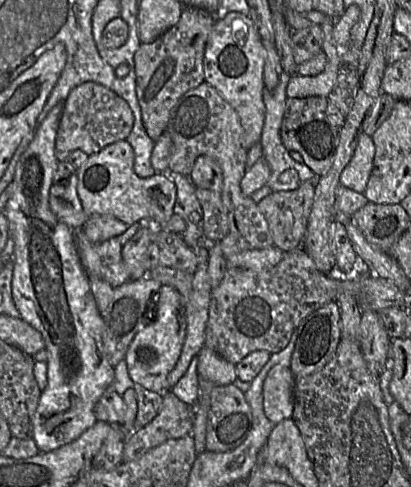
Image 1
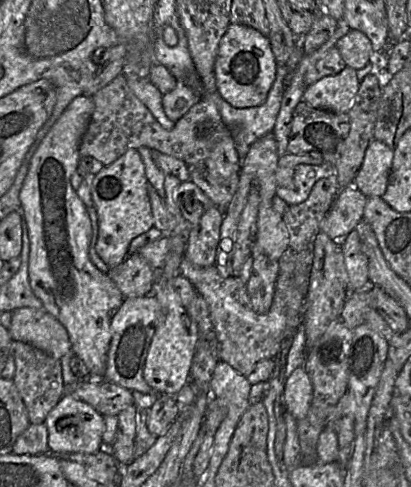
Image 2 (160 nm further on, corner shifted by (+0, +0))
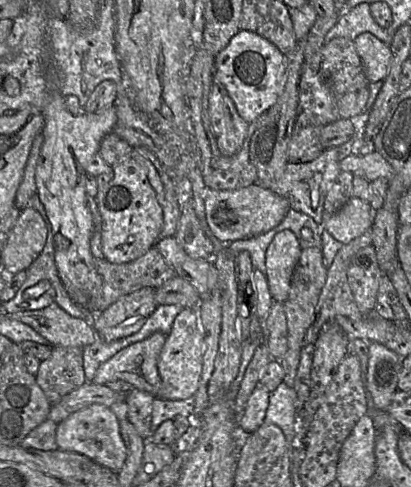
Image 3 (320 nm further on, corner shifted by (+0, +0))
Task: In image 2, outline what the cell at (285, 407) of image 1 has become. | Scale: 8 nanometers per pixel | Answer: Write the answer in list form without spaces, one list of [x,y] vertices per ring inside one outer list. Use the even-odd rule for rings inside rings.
[[[303,367],[296,368],[287,377],[282,396],[286,410],[296,420],[307,415],[313,397],[313,386]]]

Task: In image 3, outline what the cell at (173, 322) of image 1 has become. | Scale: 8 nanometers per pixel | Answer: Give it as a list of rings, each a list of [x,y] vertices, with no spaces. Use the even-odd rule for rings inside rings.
[[[185,307],[176,316],[171,330],[166,335],[157,367],[161,378],[160,397],[168,400],[185,400],[194,397],[202,371],[202,361],[205,349],[204,329],[199,320],[197,309]]]

